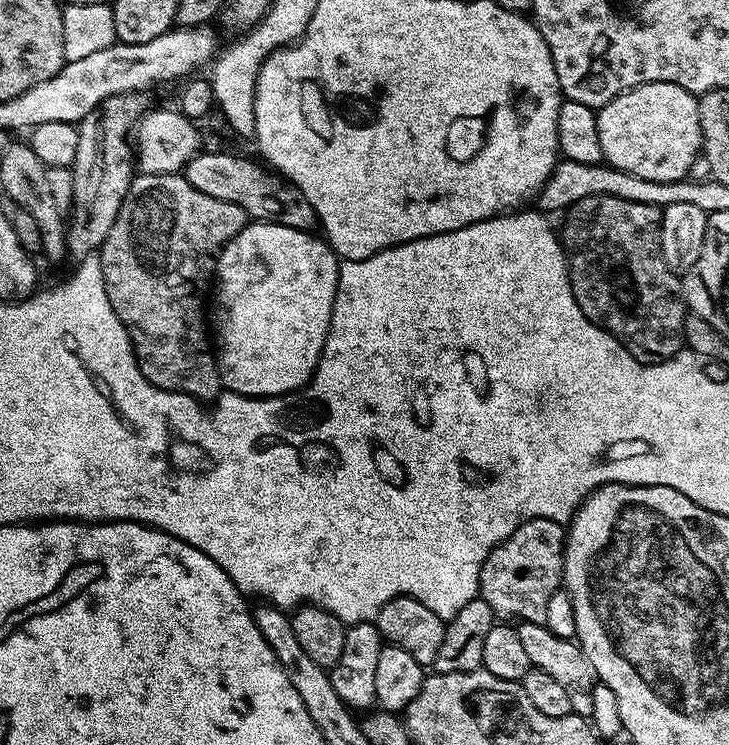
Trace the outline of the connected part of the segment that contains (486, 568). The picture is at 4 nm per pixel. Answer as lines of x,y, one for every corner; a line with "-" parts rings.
534,518
522,522
510,538
492,548
482,566
479,599
490,606
490,610
504,622
546,622
546,609
550,598
561,591
564,579
565,525

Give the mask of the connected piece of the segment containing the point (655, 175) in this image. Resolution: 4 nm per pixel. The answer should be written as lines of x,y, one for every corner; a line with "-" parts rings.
650,82
618,94
596,113
598,142
602,142
603,163
626,174
646,178
646,182
683,180
701,155
704,139
698,122
698,96
674,82

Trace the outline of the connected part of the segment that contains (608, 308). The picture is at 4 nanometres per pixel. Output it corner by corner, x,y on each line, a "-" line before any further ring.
613,196
582,198
563,213
562,243
568,257
568,277
574,298
599,328
604,328
636,360
644,364
658,364
668,360
685,347
684,318
686,305
682,295
682,280
664,261
660,241
662,212
654,204
630,202

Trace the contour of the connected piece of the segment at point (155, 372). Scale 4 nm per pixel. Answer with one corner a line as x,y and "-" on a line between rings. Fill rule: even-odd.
140,174
128,187
118,218
114,218
114,226
110,226
110,234
106,234
106,242
98,249
98,255
102,262
106,298
110,298
114,314
118,314
122,326
128,331
138,370
142,370
154,386
184,392
201,402
215,401
220,395
222,385
216,358
211,351
208,353
210,332
206,327
206,308
203,308
204,291
207,288
209,291
220,252
249,220
242,206
194,190
182,174

